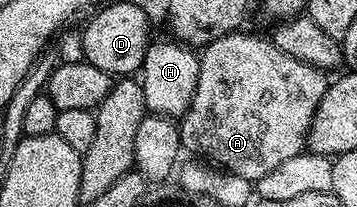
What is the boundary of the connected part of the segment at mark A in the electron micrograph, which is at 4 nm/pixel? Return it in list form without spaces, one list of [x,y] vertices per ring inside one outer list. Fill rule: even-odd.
[[[236,31],[234,33],[227,33],[225,36],[219,37],[217,40],[204,45],[201,49],[199,53],[197,91],[193,95],[191,106],[188,107],[187,112],[183,114],[181,120],[178,122],[179,140],[182,148],[186,150],[186,152],[188,149],[189,152],[196,153],[196,155],[199,156],[196,158],[206,159],[212,166],[218,167],[233,175],[241,175],[241,179],[255,183],[287,159],[291,159],[299,153],[304,152],[305,146],[309,141],[311,125],[315,121],[315,112],[328,87],[329,77],[324,70],[313,67],[309,63],[301,63],[301,59],[293,59],[293,55],[285,55],[285,51],[278,49],[266,36],[258,37],[255,33],[243,32],[244,31]]]

